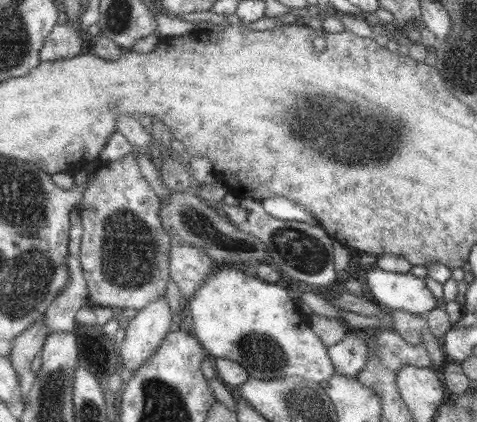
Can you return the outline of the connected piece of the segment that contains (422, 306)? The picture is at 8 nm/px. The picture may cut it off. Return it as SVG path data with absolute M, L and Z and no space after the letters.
M373 266L367 269L365 279L376 303L391 310L401 309L424 316L437 305L437 298L427 289L424 279L411 273L392 273Z

